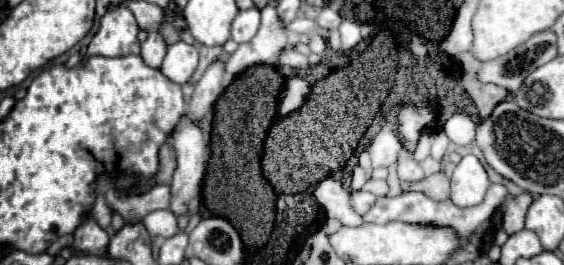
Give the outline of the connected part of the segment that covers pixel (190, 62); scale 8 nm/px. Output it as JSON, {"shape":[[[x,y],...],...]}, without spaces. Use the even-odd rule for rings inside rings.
{"shape":[[[176,41],[168,45],[166,57],[162,61],[160,71],[174,83],[188,83],[194,69],[198,65],[198,47],[188,45],[184,41]]]}

